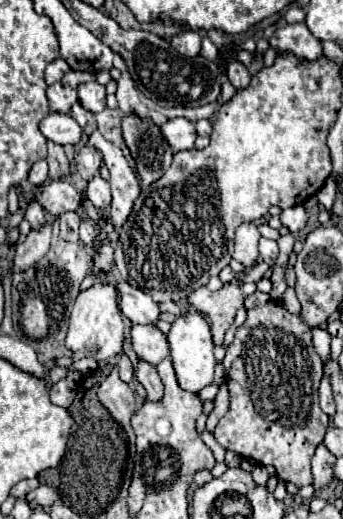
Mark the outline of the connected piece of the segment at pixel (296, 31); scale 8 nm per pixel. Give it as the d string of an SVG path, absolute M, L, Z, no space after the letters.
M304 22L278 26L268 42L270 48L276 50L276 56L282 56L284 52L294 54L298 60L318 60L324 56L322 42L310 34Z

